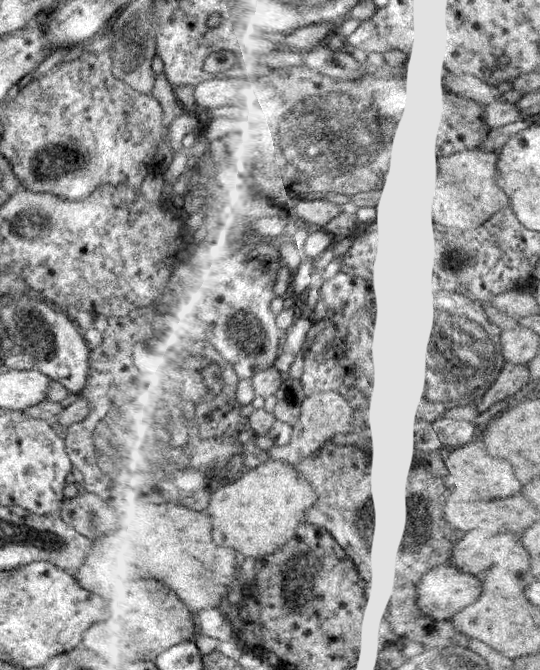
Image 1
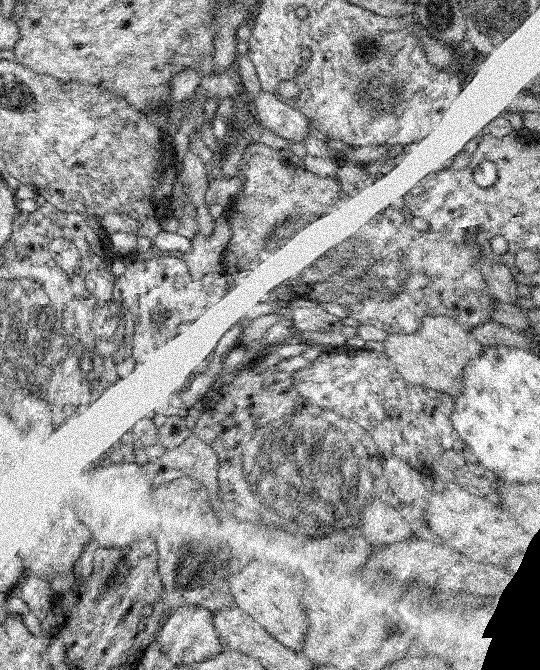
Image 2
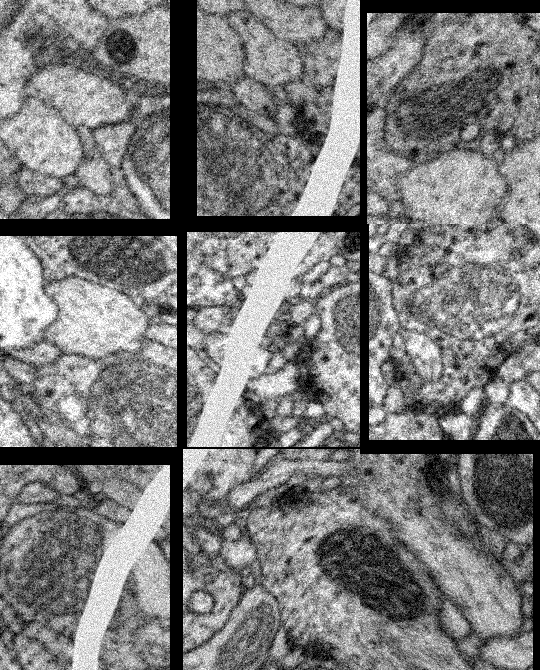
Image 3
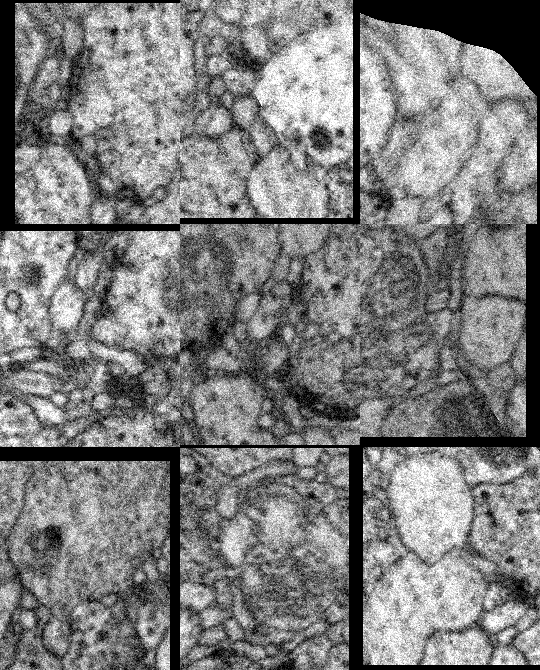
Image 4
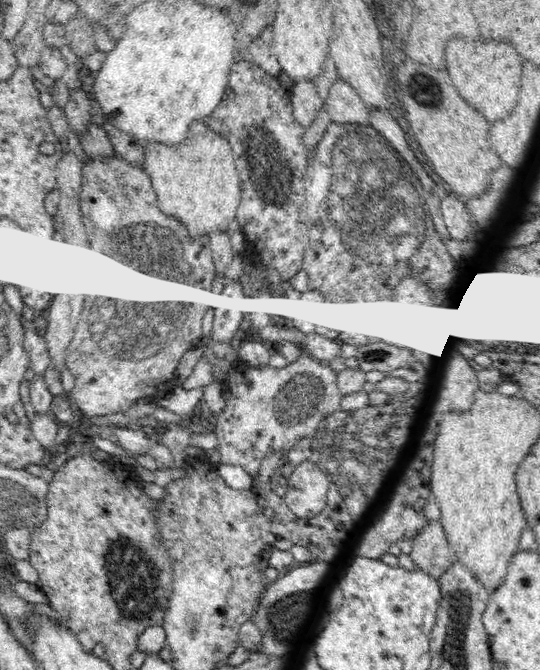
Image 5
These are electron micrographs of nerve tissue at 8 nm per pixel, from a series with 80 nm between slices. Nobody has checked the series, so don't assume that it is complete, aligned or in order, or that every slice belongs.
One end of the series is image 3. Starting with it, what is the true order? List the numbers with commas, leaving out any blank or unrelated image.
3, 5, 1, 2, 4

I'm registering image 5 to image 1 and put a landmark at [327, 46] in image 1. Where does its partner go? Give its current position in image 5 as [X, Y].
[41, 324]

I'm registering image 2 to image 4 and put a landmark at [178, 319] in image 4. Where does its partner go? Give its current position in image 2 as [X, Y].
[273, 240]

